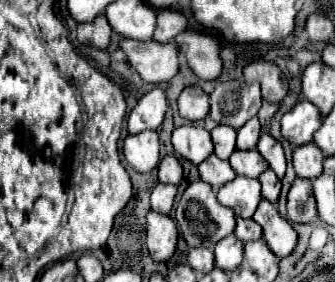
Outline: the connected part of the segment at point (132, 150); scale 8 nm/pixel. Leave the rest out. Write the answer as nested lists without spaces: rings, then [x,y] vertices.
[[[145,130],[127,136],[123,142],[123,156],[137,172],[151,172],[159,164],[159,134]]]

